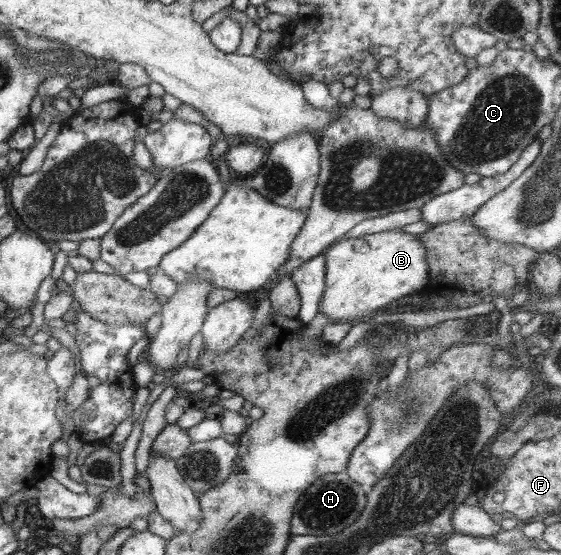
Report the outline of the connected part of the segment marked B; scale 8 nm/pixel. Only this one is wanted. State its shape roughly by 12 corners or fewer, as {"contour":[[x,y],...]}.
{"contour":[[392,230],[325,251],[319,312],[363,319],[428,285],[427,250]]}

